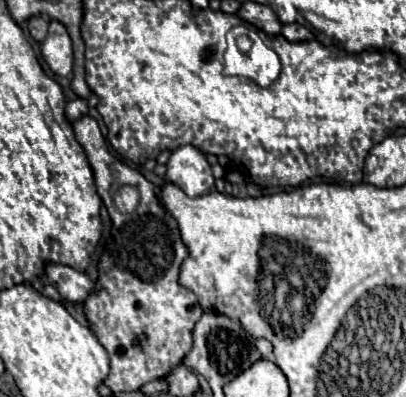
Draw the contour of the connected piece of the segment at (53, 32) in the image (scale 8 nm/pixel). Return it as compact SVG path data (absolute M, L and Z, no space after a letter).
M52 23L48 27L48 35L42 41L40 53L52 73L62 77L72 73L72 43L66 35L66 27L62 27L60 23Z

